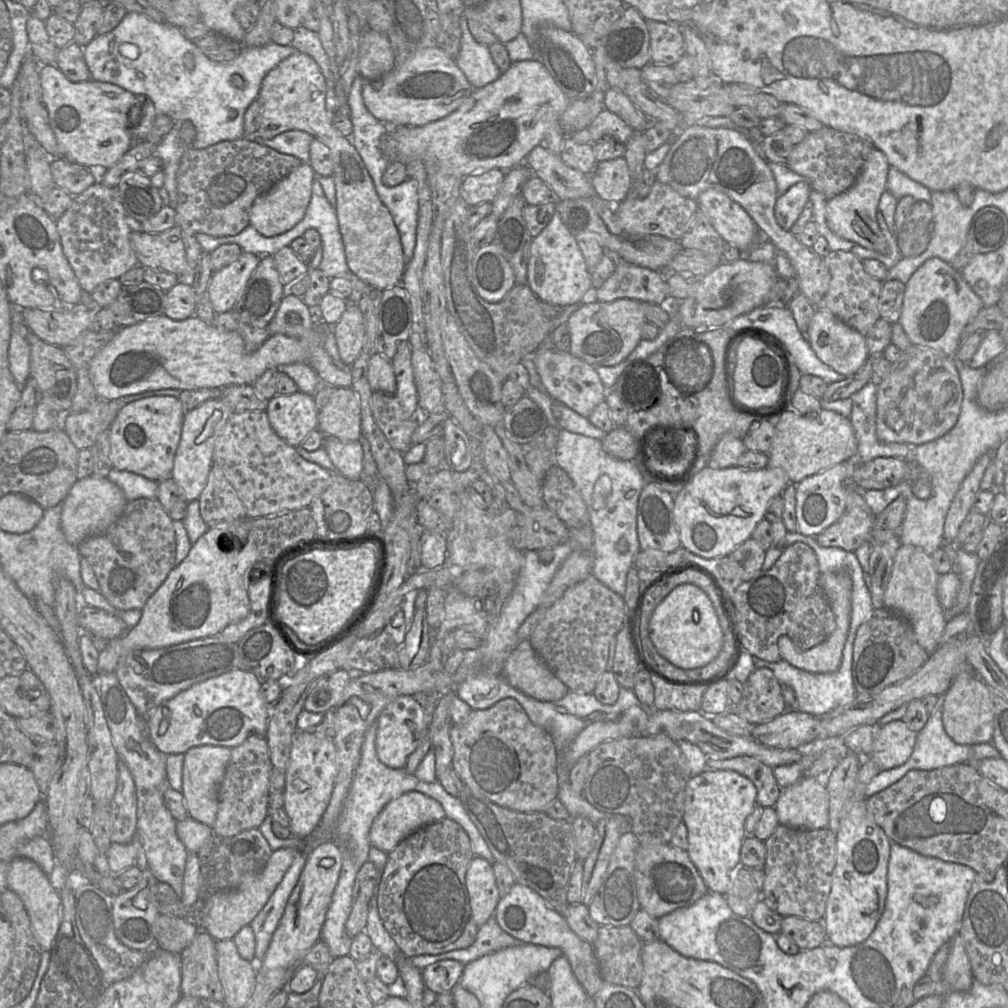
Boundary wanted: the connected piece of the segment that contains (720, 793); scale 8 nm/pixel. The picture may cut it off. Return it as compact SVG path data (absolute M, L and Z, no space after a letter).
M711 770L689 779L685 788L682 821L688 831L687 853L710 892L727 893L736 870L740 867L740 850L746 837L745 821L755 808L757 790L747 777L732 770Z

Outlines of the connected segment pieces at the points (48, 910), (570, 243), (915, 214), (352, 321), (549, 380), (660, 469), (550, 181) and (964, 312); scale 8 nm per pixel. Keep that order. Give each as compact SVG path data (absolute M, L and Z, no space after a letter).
M17 857L8 863L7 884L23 901L34 936L43 951L50 951L61 924L61 899L49 877L32 860Z
M557 211L542 232L532 240L527 284L541 301L560 306L596 301L585 258L576 238L563 223Z
M920 200L912 206L903 226L895 232L898 248L903 258L922 254L933 236L934 219L932 206Z
M347 305L333 332L341 360L352 365L362 351L366 335L365 319L357 305Z
M539 347L534 352L534 362L541 378L542 389L553 400L559 400L584 417L605 401L607 390L599 378L596 368L569 351Z
M674 425L641 436L637 454L646 475L678 482L689 469L696 447L695 432Z
M544 145L534 147L527 155L526 165L553 191L556 199L578 199L596 195L590 176L564 163Z
M934 257L926 260L906 283L898 323L912 345L955 357L962 330L983 308L982 300L963 279L961 271Z

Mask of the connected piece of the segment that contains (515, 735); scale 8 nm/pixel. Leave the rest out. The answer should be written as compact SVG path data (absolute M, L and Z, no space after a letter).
M505 698L483 710L472 710L464 722L450 728L453 744L452 768L462 783L491 802L518 812L545 812L558 795L558 750L551 735L534 725L523 707L513 698Z

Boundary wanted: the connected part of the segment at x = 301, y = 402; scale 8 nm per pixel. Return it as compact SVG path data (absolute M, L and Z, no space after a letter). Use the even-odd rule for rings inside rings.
M303 392L291 395L276 395L269 400L266 413L275 433L288 445L297 447L314 430L318 429L318 408L314 396Z

